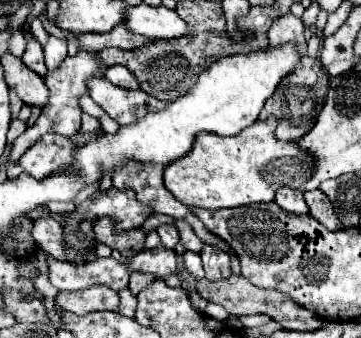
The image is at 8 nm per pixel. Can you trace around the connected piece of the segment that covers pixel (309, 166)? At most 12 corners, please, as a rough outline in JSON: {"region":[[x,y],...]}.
{"region":[[276,118],[198,134],[164,170],[186,206],[272,202],[302,188],[314,156]]}

